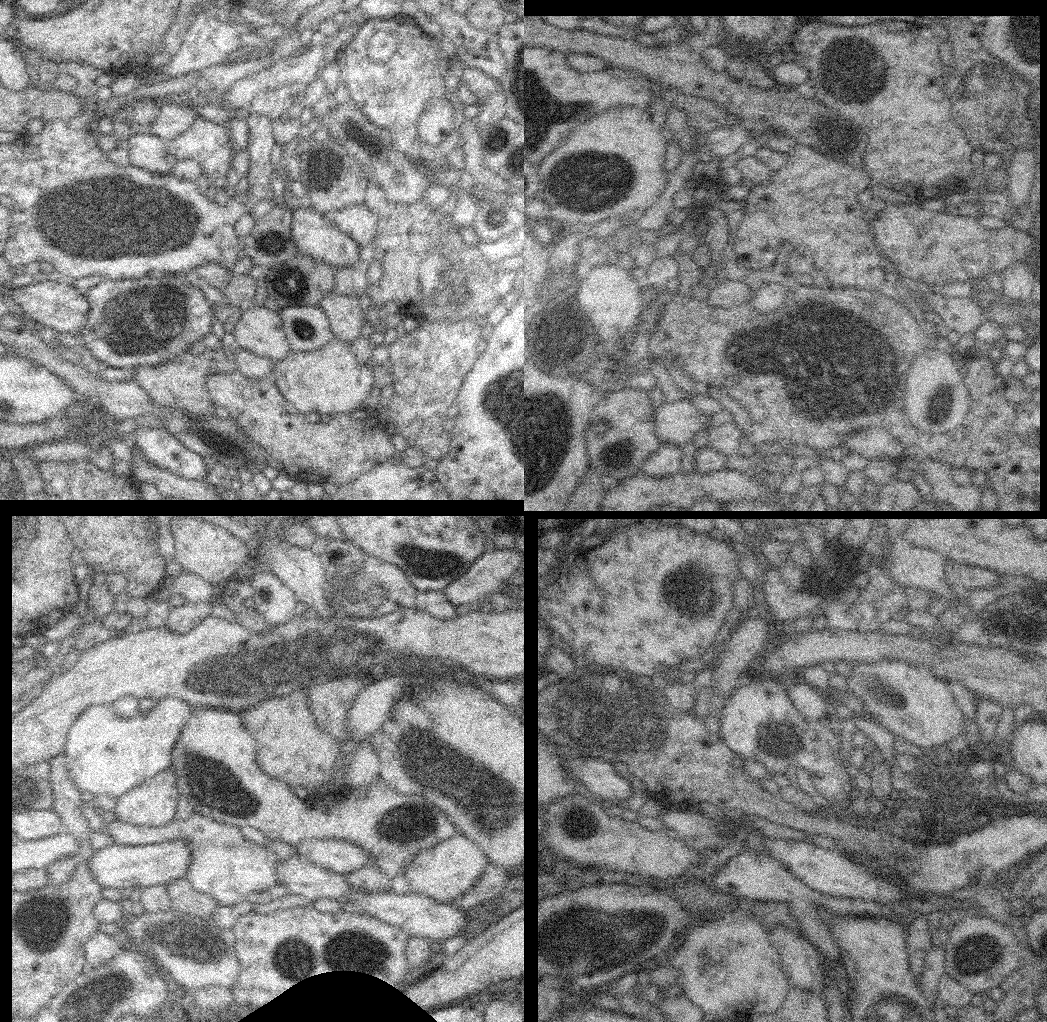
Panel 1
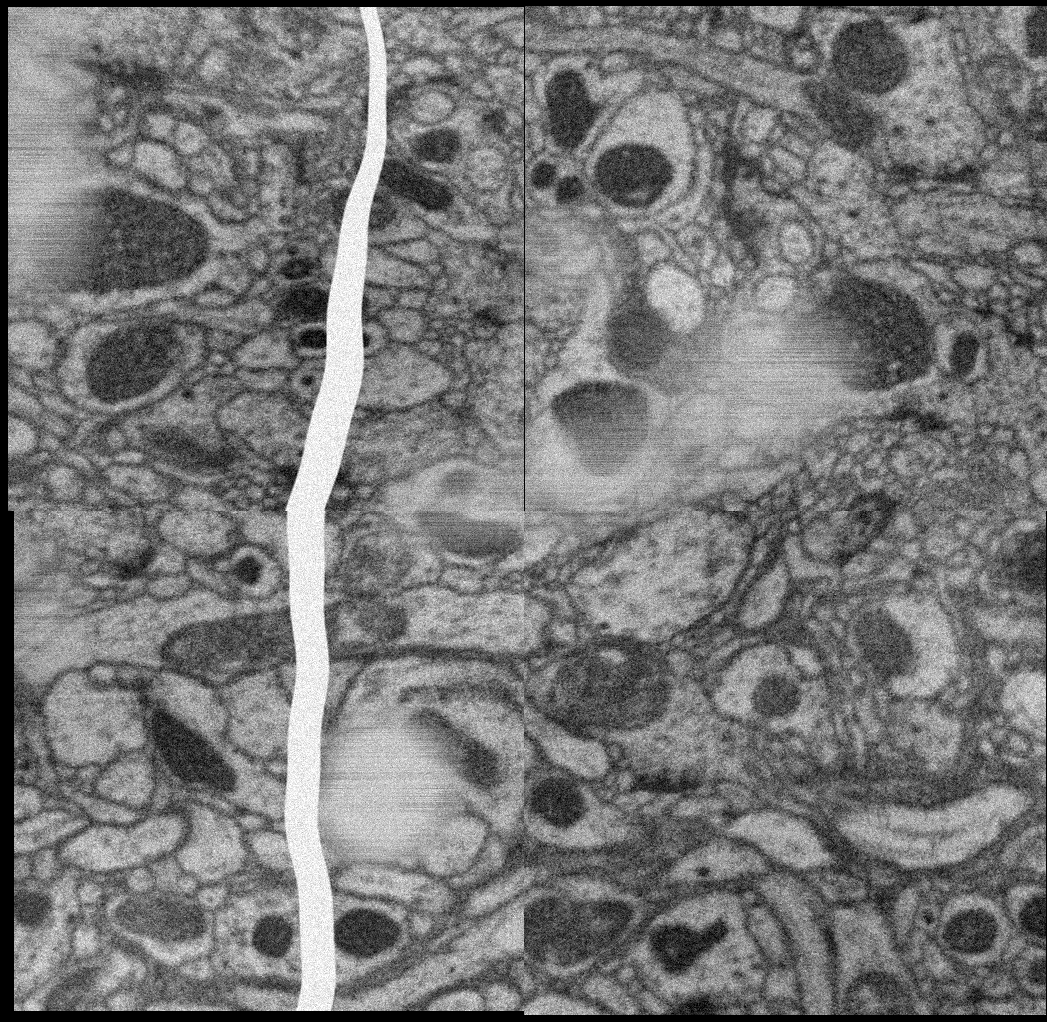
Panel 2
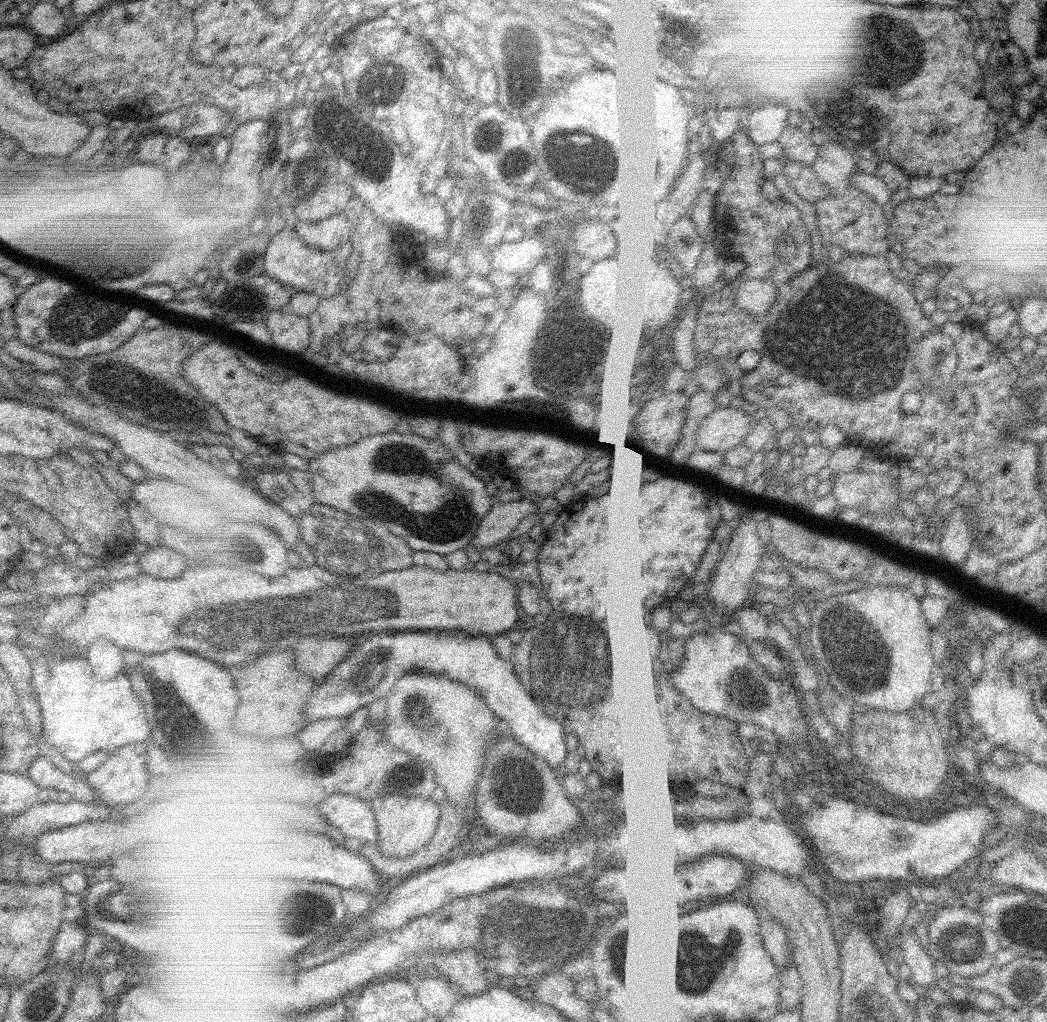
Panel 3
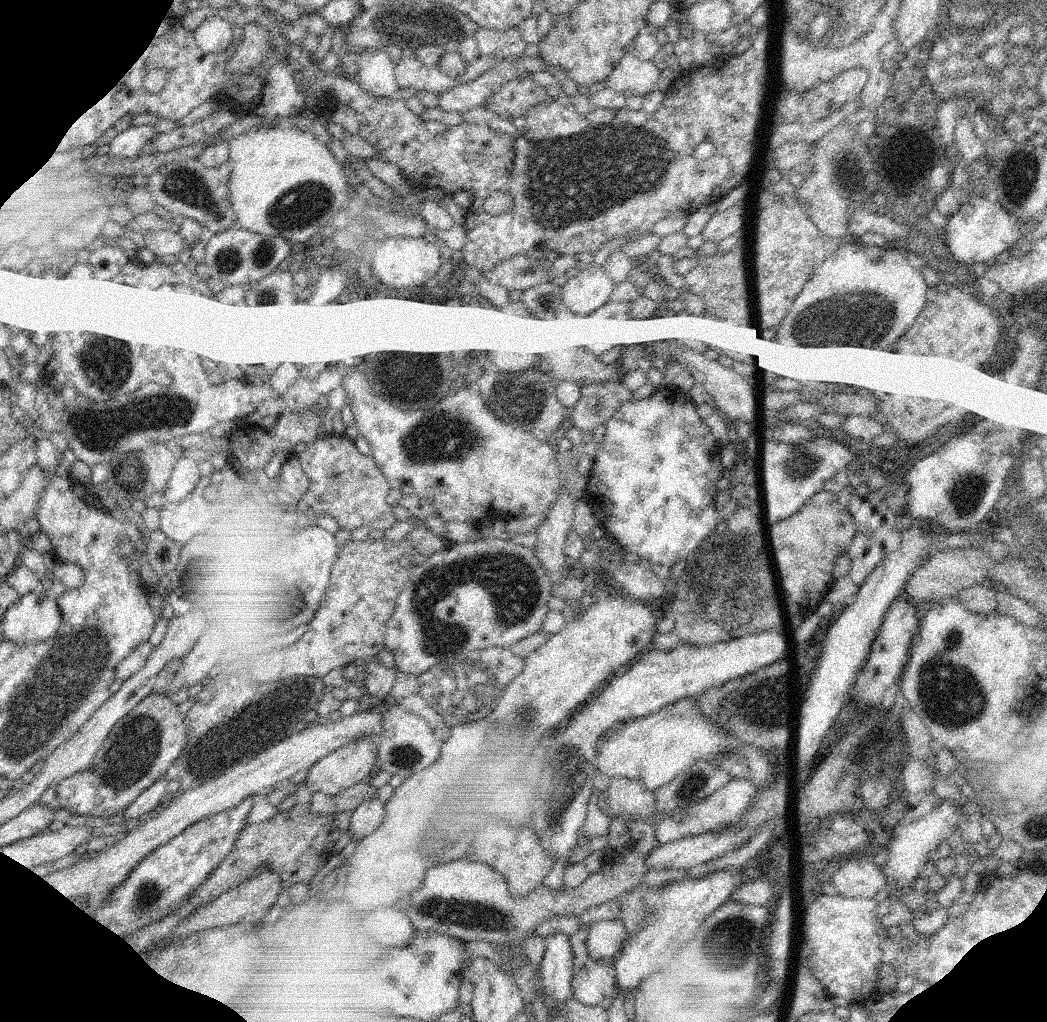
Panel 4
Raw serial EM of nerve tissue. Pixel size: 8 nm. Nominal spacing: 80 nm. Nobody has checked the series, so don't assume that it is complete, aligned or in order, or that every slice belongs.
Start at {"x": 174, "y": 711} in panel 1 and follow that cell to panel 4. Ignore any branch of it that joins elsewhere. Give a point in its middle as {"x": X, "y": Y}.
{"x": 422, "y": 981}

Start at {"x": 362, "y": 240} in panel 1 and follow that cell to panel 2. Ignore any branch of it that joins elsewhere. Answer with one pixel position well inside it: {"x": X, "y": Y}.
{"x": 420, "y": 252}

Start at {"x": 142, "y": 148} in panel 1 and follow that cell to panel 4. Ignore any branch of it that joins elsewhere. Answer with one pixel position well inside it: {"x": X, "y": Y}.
{"x": 37, "y": 618}

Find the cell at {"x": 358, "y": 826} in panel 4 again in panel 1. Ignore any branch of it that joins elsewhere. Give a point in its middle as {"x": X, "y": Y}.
{"x": 188, "y": 617}

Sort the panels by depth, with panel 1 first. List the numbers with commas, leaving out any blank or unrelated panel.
1, 2, 3, 4

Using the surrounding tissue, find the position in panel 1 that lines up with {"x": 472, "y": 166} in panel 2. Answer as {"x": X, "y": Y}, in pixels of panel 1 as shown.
{"x": 419, "y": 113}

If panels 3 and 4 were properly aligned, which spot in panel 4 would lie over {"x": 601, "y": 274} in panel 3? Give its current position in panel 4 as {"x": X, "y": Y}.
{"x": 392, "y": 259}

